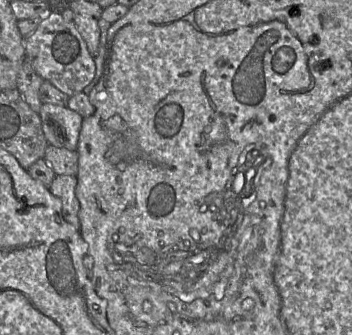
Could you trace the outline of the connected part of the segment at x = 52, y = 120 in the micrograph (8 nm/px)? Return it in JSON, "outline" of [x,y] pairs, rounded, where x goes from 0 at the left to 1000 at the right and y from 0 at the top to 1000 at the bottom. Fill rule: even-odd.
{"outline":[[[122,307],[111,331],[119,364],[162,373],[168,382],[168,421],[159,439],[179,439],[193,448],[219,448],[224,400],[233,376],[236,349],[190,316]]]}

